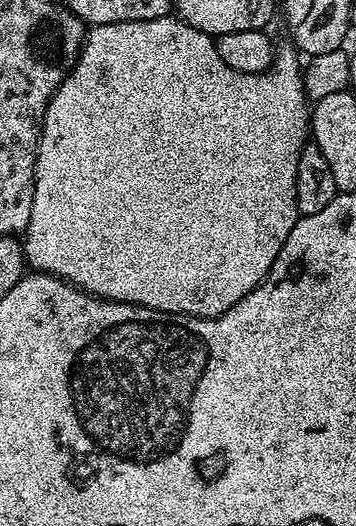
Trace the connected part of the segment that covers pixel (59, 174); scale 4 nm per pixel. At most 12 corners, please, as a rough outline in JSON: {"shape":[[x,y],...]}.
{"shape":[[94,25],[29,270],[222,315],[301,216],[303,84]]}

